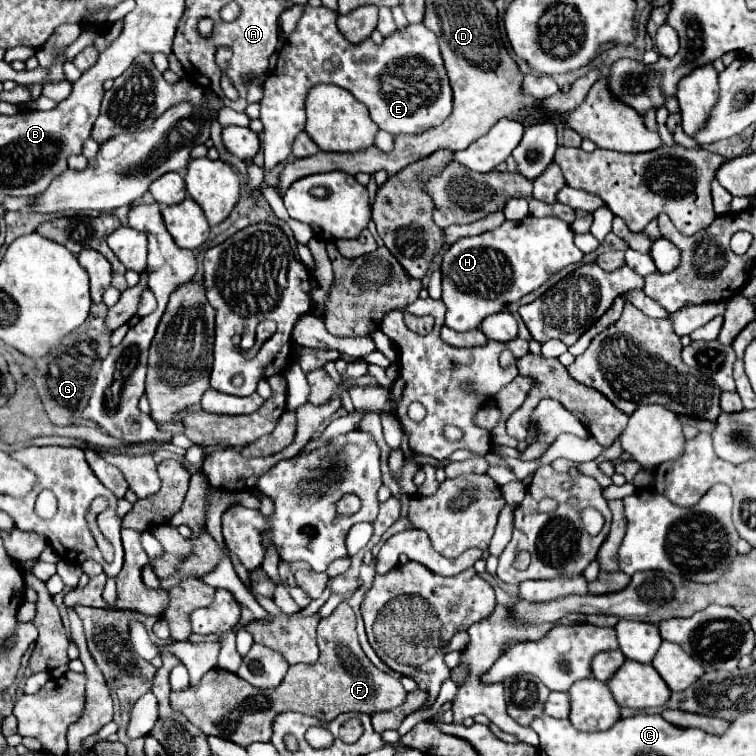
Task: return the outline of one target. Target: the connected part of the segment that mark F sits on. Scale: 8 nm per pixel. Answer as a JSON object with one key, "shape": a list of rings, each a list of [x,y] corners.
{"shape":[[[339,603],[329,617],[319,621],[317,643],[321,651],[317,663],[293,665],[279,687],[257,689],[229,671],[211,669],[203,675],[199,685],[173,691],[171,707],[185,713],[185,717],[205,735],[225,737],[247,747],[255,741],[269,741],[273,719],[283,711],[299,711],[317,717],[319,721],[333,721],[347,711],[371,715],[373,711],[395,709],[405,701],[407,691],[399,679],[379,671],[363,653],[355,631],[355,613],[347,603]]]}

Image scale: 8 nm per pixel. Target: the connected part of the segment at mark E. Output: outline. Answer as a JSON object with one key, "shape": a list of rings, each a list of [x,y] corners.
{"shape":[[[305,5],[301,19],[297,21],[295,31],[287,37],[283,49],[279,51],[275,75],[269,75],[265,81],[265,93],[261,99],[261,121],[265,125],[263,131],[263,151],[265,151],[265,165],[263,169],[269,171],[277,167],[291,155],[291,145],[295,137],[305,129],[303,117],[303,101],[307,91],[319,83],[331,83],[337,87],[347,89],[357,101],[361,101],[367,109],[371,119],[377,123],[379,129],[391,135],[419,135],[429,127],[441,125],[453,111],[453,91],[449,85],[449,77],[443,65],[443,57],[439,53],[437,35],[433,35],[425,25],[409,25],[407,29],[395,31],[391,37],[385,39],[381,47],[377,47],[371,39],[353,45],[349,43],[337,29],[337,13],[329,11],[327,7],[311,7]]]}

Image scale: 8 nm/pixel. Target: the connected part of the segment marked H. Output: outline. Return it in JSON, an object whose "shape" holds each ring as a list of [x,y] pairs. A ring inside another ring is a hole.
{"shape":[[[527,215],[523,221],[513,223],[505,221],[501,227],[475,235],[459,239],[455,245],[449,247],[449,251],[443,255],[441,273],[443,273],[443,303],[447,307],[445,325],[453,331],[471,331],[481,325],[481,321],[487,315],[503,311],[509,303],[519,301],[523,295],[539,289],[551,275],[561,271],[563,267],[571,263],[581,263],[583,253],[573,243],[573,231],[571,227],[555,217],[537,219],[533,215]]]}

